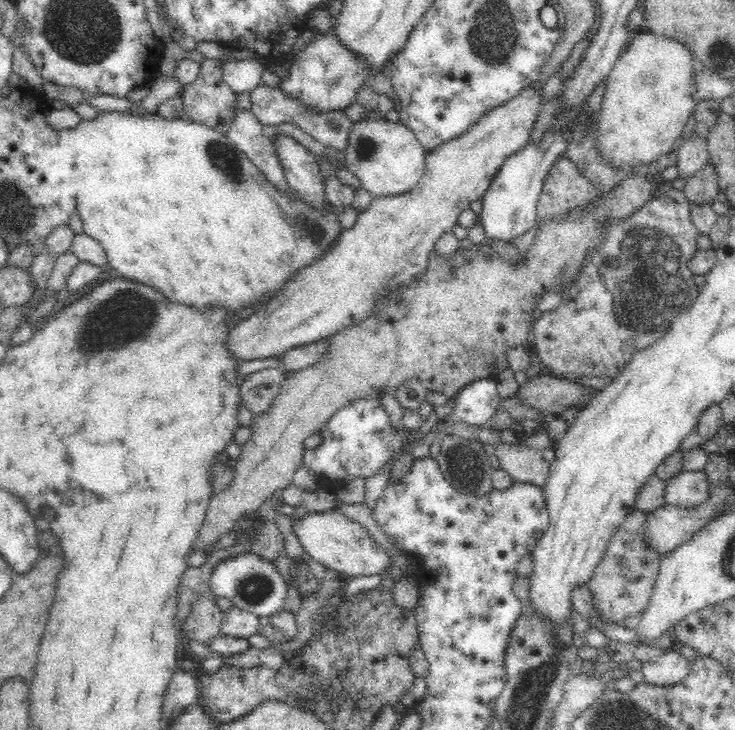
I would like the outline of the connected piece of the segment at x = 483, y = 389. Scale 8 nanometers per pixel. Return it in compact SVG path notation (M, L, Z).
M488 378L477 379L464 386L464 390L453 399L455 409L450 415L454 422L464 422L472 426L486 425L500 404L496 382Z

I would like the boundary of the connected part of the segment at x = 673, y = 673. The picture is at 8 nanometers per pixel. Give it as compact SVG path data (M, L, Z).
M666 650L658 654L656 660L646 660L642 664L642 676L648 684L666 686L680 682L690 670L689 660L681 652Z

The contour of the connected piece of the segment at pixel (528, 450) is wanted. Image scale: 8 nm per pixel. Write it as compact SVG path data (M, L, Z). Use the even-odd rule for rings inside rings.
M491 431L490 444L494 447L500 468L508 472L515 483L532 483L542 486L548 478L549 462L529 445L504 443Z

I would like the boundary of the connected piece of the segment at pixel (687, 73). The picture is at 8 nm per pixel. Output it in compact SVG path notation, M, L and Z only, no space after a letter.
M648 32L633 35L628 48L620 55L620 58L615 62L610 74L607 76L606 91L601 102L602 109L600 110L600 114L598 114L598 118L595 119L594 133L596 133L596 138L594 139L596 139L596 151L598 151L598 155L602 157L604 163L612 165L612 167L618 169L618 171L620 169L631 169L638 165L652 164L652 162L658 160L664 153L672 151L674 142L682 136L682 132L684 132L684 127L686 126L688 119L694 114L695 104L692 96L696 87L694 87L694 81L692 81L692 72L694 72L694 68L697 65L696 60L692 57L692 53L676 39L656 36Z

